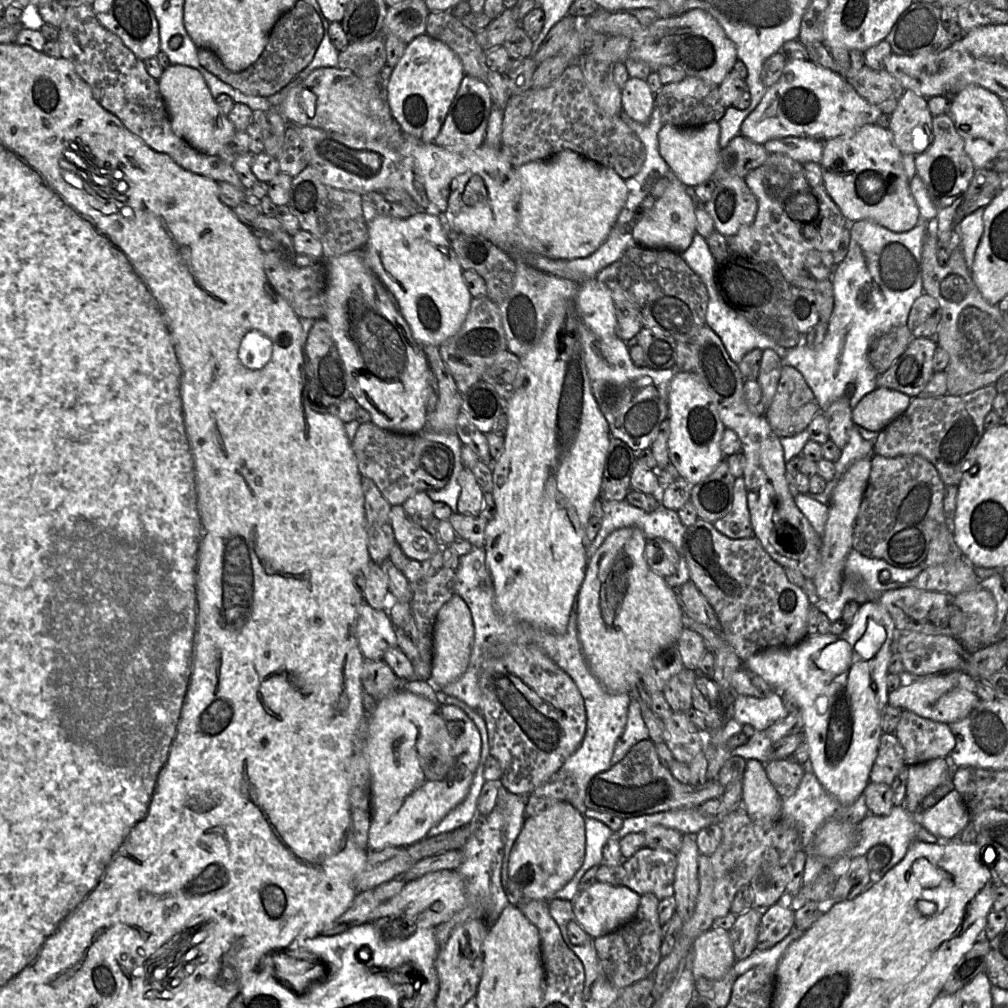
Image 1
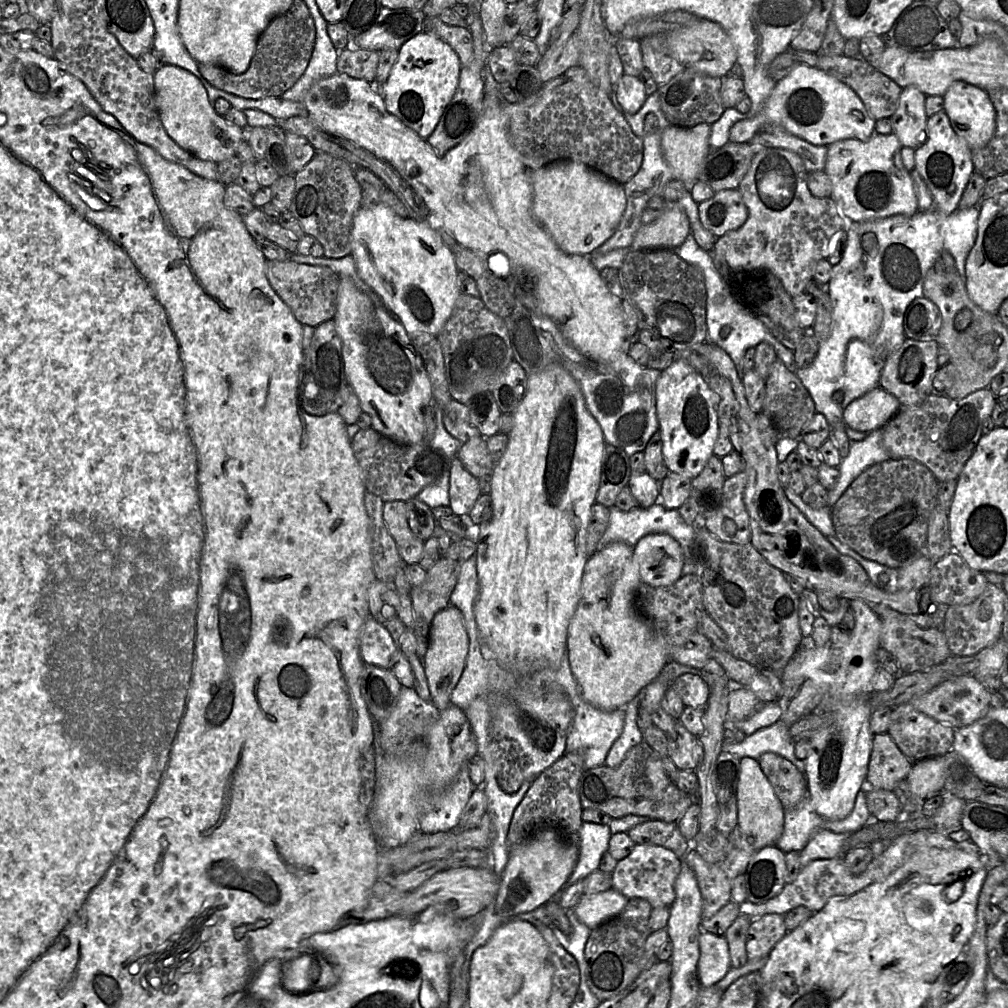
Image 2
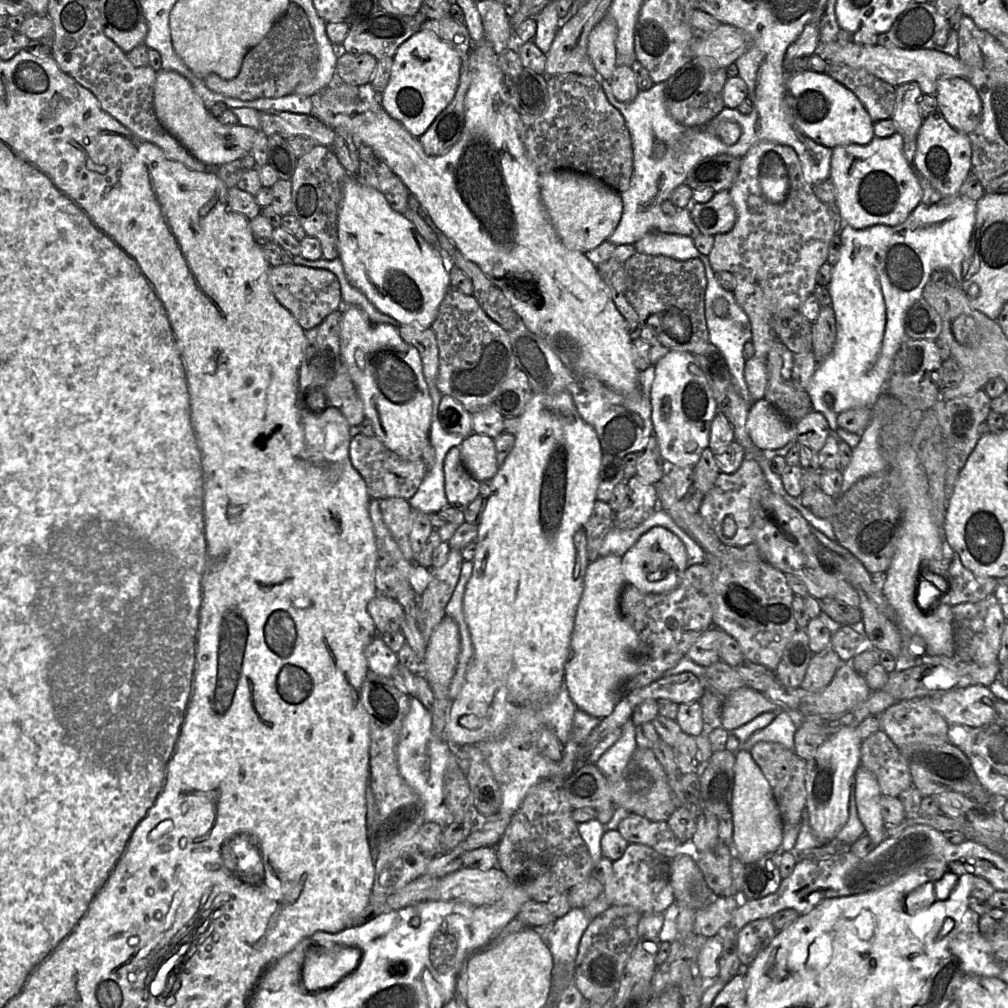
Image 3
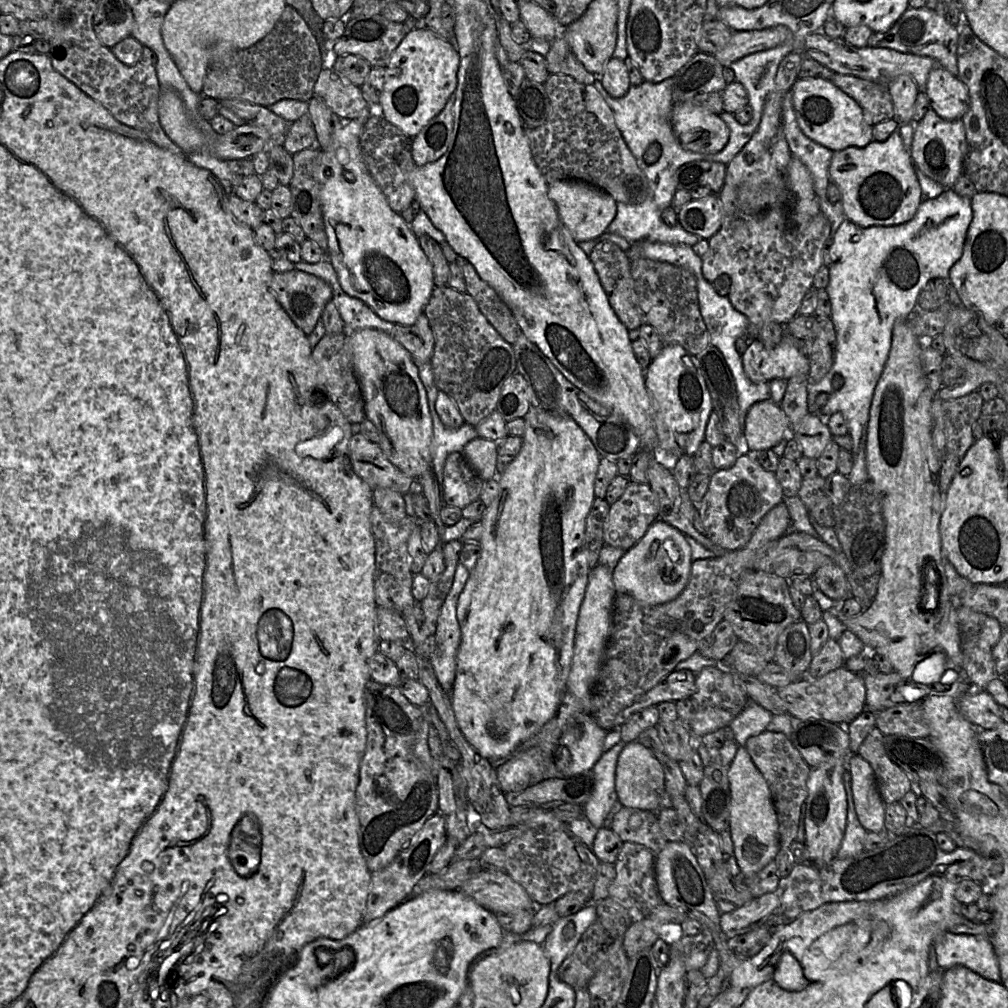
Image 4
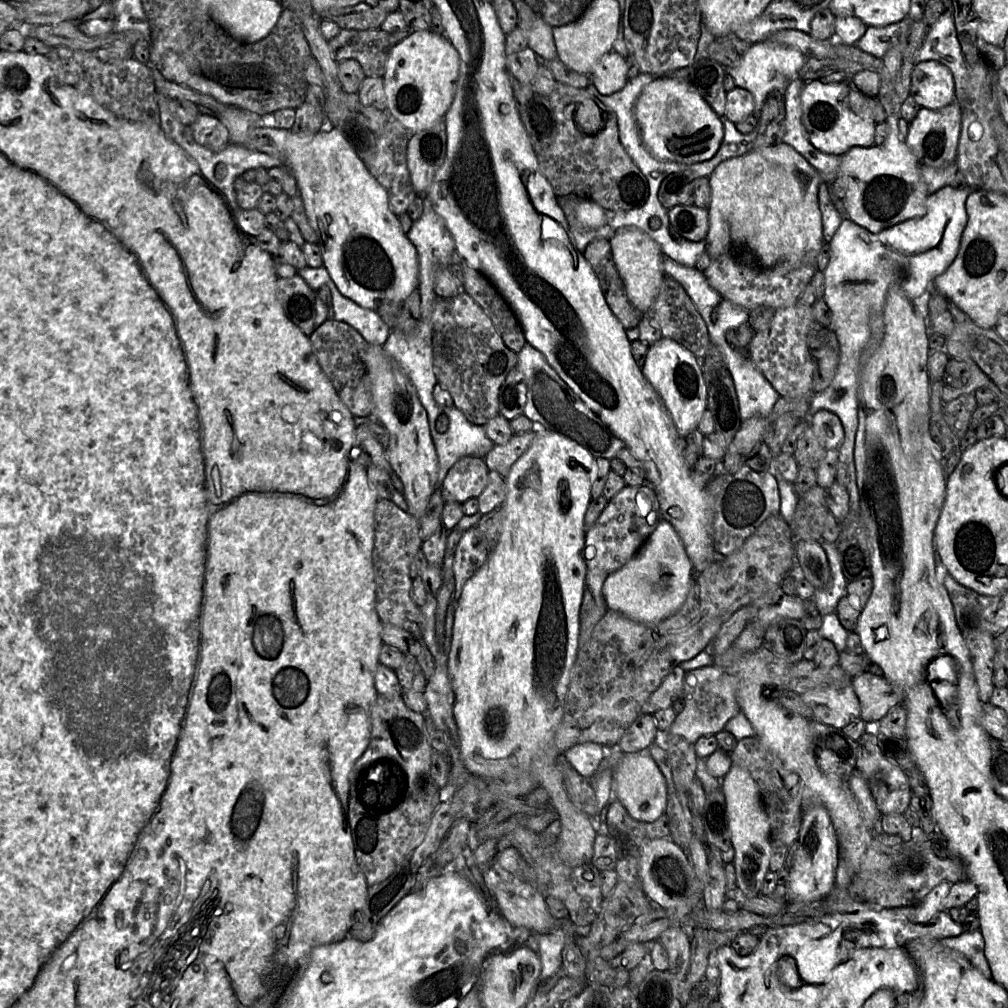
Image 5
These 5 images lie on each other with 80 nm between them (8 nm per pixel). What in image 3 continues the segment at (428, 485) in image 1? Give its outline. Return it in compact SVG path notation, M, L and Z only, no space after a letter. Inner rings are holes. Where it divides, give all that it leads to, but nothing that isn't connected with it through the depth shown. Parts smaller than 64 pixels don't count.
M361 433L351 437L349 445L349 456L353 467L359 472L363 480L365 481L368 494L370 498L385 499L385 498L403 498L409 500L418 490L426 474L431 470L427 471L426 463L423 458L417 460L407 460L396 454L395 452L388 449L379 440L376 435L367 437Z

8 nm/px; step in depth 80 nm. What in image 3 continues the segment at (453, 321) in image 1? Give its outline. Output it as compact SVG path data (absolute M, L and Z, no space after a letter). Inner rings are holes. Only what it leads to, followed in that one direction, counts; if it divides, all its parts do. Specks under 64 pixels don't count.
M349 176L343 186L338 212L337 249L338 258L342 261L351 285L364 293L381 313L394 318L401 325L419 329L431 327L450 288L447 266L452 263L452 257L446 251L440 251L427 243L409 219L390 207L382 193L361 185L352 176Z

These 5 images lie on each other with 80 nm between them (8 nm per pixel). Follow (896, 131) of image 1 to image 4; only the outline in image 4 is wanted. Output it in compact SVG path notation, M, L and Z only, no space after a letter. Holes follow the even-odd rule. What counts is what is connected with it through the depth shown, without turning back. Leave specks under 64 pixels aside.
M907 74L895 78L888 86L894 107L894 120L900 125L912 123L914 105L919 90L915 80Z

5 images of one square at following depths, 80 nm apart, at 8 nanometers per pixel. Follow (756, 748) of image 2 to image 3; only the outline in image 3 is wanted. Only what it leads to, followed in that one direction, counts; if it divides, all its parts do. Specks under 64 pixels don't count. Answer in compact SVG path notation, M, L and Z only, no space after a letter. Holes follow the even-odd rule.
M788 710L777 712L775 719L765 728L752 734L751 737L739 745L739 750L750 751L758 742L775 742L785 748L794 750L794 734L797 729L797 720Z

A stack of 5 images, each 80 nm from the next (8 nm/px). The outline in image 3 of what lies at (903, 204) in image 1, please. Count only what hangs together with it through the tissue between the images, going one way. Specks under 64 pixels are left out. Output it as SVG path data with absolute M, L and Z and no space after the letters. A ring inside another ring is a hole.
M895 132L890 137L886 138L878 138L874 137L870 143L866 145L859 145L859 144L848 144L837 146L832 149L832 158L831 158L831 167L830 167L830 177L829 179L833 183L835 190L836 190L836 201L835 205L838 209L838 212L845 222L855 229L866 229L874 225L888 225L888 226L897 226L903 223L910 214L914 211L914 209L921 203L922 199L922 188L913 173L912 166L913 164L909 163L903 153L903 146L904 146L904 138L899 132Z

